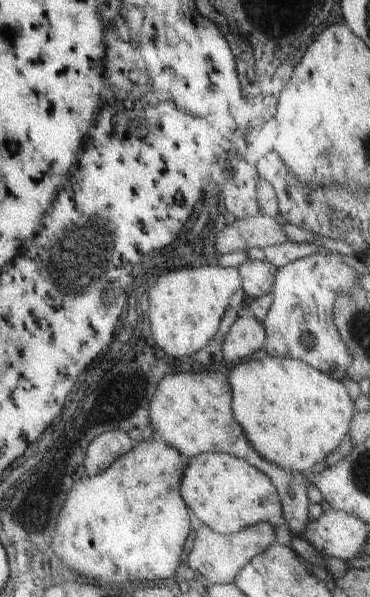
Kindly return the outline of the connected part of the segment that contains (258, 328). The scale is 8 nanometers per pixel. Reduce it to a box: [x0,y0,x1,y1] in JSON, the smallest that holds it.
[219,317,265,362]

